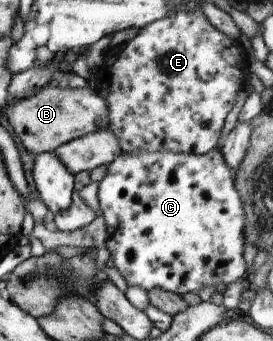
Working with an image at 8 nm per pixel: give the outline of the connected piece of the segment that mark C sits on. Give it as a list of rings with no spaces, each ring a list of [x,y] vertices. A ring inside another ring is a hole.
[[[218,147],[207,151],[201,155],[193,155],[192,153],[169,153],[169,152],[155,152],[155,153],[119,153],[105,169],[105,176],[98,181],[97,185],[97,205],[101,209],[101,215],[105,221],[107,228],[107,239],[104,241],[104,247],[109,251],[111,263],[123,277],[126,285],[137,285],[146,292],[149,289],[163,289],[167,293],[175,293],[175,295],[183,295],[187,291],[197,293],[203,287],[216,286],[217,283],[229,285],[230,283],[240,282],[246,278],[245,261],[243,261],[243,225],[245,225],[245,215],[243,213],[242,203],[240,201],[239,193],[234,187],[233,174],[227,169],[225,161],[223,161]]]

